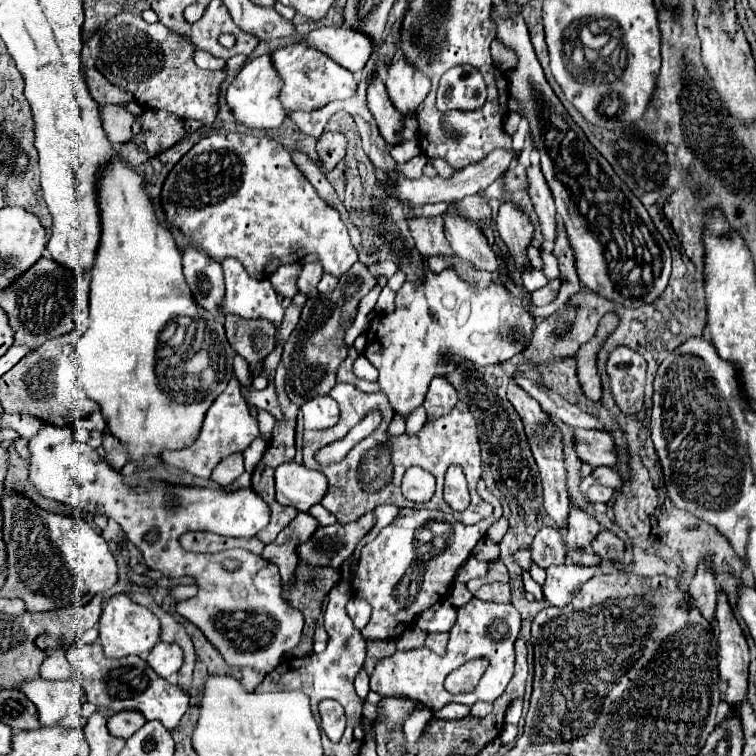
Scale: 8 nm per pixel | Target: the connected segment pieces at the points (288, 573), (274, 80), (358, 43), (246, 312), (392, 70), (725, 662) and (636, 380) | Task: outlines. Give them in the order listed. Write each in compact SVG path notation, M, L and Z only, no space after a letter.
M300 512L280 534L274 542L270 542L264 552L260 554L264 560L272 562L278 566L278 572L280 572L280 578L284 584L292 586L292 580L294 580L294 568L296 568L296 562L298 562L298 554L296 554L296 548L298 544L310 540L310 536L316 532L318 528L318 522L310 516L310 514L304 514Z
M265 54L250 60L243 66L234 78L234 82L226 90L226 102L232 108L236 122L240 122L252 130L278 128L288 114L278 98L280 90L282 90L282 80L273 67L271 56Z
M324 26L306 38L308 44L328 54L334 62L348 68L350 72L360 72L368 62L374 42L368 34L348 28L348 26Z
M224 258L222 262L222 270L224 270L224 280L226 280L226 292L224 292L224 300L222 300L222 314L236 314L240 318L246 320L268 320L270 324L274 324L274 328L278 330L282 320L284 320L284 308L278 304L276 300L276 292L272 288L272 284L268 282L268 278L258 280L252 278L244 266L240 266L240 262L236 262L234 258Z
M404 56L394 60L388 68L384 84L392 104L404 114L414 112L430 90L430 80Z
M724 592L718 594L716 620L720 628L720 678L728 682L728 702L730 706L738 706L748 692L748 662L750 652L744 638L744 632L728 604L728 596Z
M618 346L606 364L612 394L618 408L626 414L636 414L642 408L644 384L646 384L646 362L634 350Z

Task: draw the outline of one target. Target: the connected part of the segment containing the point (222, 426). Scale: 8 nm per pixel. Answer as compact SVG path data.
M232 378L226 392L222 392L214 400L214 404L210 406L210 410L204 418L200 438L192 446L188 446L188 450L164 452L164 462L172 464L172 466L176 466L176 468L180 468L188 474L194 474L194 476L200 476L200 478L210 478L216 464L220 464L230 454L244 452L252 444L252 440L256 440L256 438L258 438L258 420L250 416L248 402L240 392L240 382L236 378Z

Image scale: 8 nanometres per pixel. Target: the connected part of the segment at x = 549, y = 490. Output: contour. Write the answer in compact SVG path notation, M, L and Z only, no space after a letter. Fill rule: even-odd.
M514 382L508 384L508 400L516 408L516 412L522 418L522 424L526 428L526 438L532 448L534 460L540 470L540 478L544 484L544 508L554 518L554 522L564 530L568 510L570 510L570 494L566 490L566 466L564 466L564 452L562 452L562 430L550 420L550 416L540 408L540 404L528 396L520 386Z

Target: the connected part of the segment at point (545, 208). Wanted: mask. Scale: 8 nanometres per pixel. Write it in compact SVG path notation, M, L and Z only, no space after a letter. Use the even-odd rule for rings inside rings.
M530 164L526 174L528 174L528 192L538 212L542 234L548 242L552 242L556 236L556 206L554 206L552 192L544 180L540 164Z

